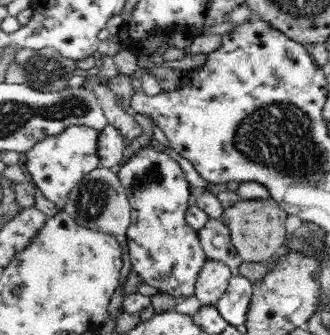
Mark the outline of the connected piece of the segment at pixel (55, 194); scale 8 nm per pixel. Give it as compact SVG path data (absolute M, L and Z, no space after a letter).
M69 125L57 135L31 145L25 154L24 167L31 181L41 190L42 195L63 210L72 189L96 167L100 166L98 141L100 131L87 125Z

